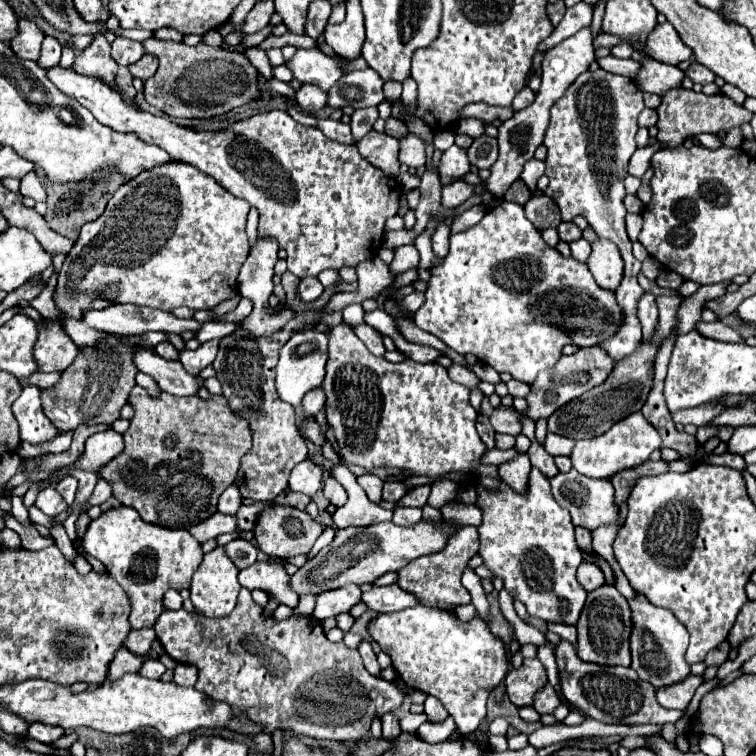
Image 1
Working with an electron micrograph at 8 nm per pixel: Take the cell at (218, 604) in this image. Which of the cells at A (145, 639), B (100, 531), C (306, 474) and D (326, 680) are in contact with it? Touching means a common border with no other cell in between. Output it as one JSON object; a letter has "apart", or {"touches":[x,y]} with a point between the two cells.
{"A":"apart","B":{"touches":[196,570]},"C":"apart","D":{"touches":[226,615]}}

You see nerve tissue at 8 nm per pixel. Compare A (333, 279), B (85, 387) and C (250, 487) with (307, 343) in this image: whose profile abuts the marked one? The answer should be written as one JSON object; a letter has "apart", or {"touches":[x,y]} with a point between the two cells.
{"A":"apart","B":"apart","C":{"touches":[275,368]}}

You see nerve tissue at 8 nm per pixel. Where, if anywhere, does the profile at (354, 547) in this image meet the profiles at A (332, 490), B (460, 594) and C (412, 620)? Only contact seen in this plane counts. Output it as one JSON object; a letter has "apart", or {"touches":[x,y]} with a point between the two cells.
{"A":"apart","B":{"touches":[428,554]},"C":"apart"}

